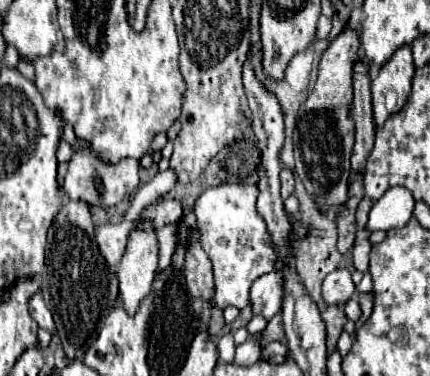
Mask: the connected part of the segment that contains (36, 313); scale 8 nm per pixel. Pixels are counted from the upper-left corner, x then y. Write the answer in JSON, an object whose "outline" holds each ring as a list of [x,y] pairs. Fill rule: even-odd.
{"outline":[[[35,293],[29,301],[29,313],[31,317],[37,321],[39,327],[47,329],[49,333],[55,333],[55,323],[53,323],[53,317],[51,317],[51,311],[45,307],[43,303],[43,297],[39,293]]]}

